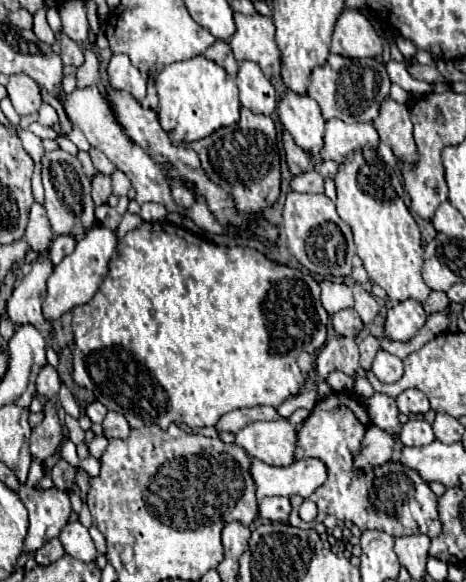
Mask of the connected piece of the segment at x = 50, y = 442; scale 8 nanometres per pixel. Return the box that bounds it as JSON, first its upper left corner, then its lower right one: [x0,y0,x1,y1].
[30,402,62,462]

